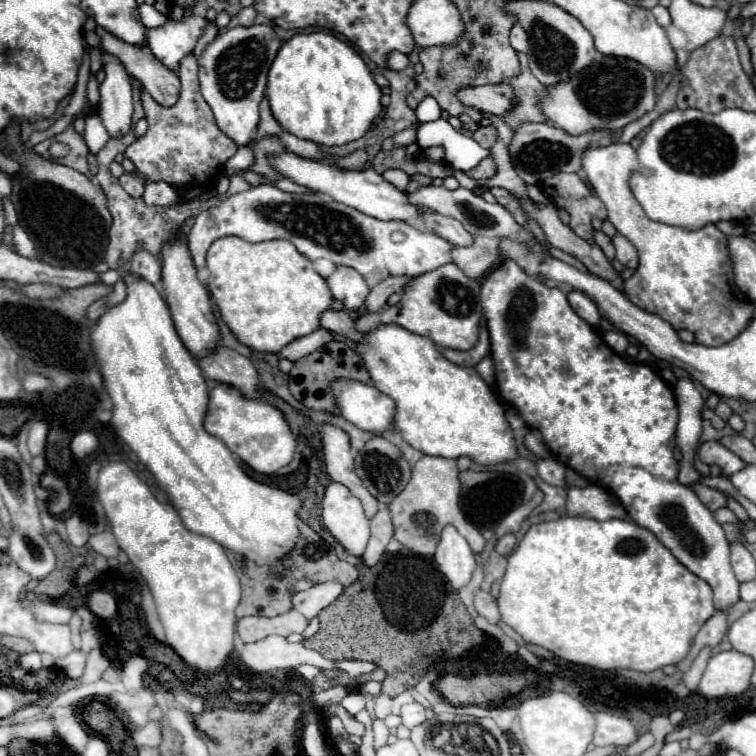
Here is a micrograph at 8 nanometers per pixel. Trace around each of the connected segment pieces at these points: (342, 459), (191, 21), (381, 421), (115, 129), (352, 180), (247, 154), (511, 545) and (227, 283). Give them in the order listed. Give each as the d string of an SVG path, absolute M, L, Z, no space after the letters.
M321 425L319 431L323 437L323 455L327 473L331 475L333 481L349 487L349 491L353 491L353 495L361 499L365 517L373 519L375 513L379 511L379 503L377 499L373 499L373 495L369 495L369 491L365 491L365 485L361 483L361 479L357 479L357 473L353 471L353 453L347 433L333 425Z
M187 13L179 21L167 17L165 25L147 31L147 47L161 65L179 73L181 59L193 53L193 47L207 25L209 21L205 17L193 13Z
M337 379L331 385L331 391L337 397L337 405L343 417L355 427L371 433L385 433L395 429L393 415L397 407L393 399L377 391L377 387L359 381Z
M105 53L105 73L107 77L99 85L101 99L97 115L101 117L109 137L119 139L131 131L131 115L133 115L131 77L123 69L123 65L109 53Z
M283 153L279 157L269 157L269 163L279 169L287 179L305 185L317 193L325 193L329 197L333 197L337 203L343 203L347 207L353 207L365 215L383 219L383 221L403 221L409 225L421 225L427 231L435 233L437 237L449 241L455 247L469 247L473 245L473 235L469 235L469 231L465 231L465 227L461 227L461 223L457 223L457 219L449 219L447 215L437 215L437 211L425 211L425 207L417 207L413 203L409 203L409 197L405 191L399 191L397 187L393 187L389 181L385 181L379 173L375 173L373 169L365 169L365 171L339 171L335 167L323 165L319 161L313 159L303 159L297 157L293 153Z
M247 145L247 147L239 147L237 153L225 163L225 175L237 175L237 173L243 173L247 169L251 169L255 163L255 155L253 155L253 149Z
M513 535L501 537L501 539L497 541L497 545L495 545L495 551L497 551L499 555L509 555L513 549L515 549L515 537L513 537Z
M221 237L209 247L207 269L207 287L211 291L211 297L215 297L223 321L231 327L231 331L243 345L255 351L277 353L293 339L311 335L321 327L319 319L333 303L333 295L327 287L327 281L313 269L313 263L305 259L305 255L301 255L297 247L293 247L293 243L289 243L287 239L249 243L241 237Z

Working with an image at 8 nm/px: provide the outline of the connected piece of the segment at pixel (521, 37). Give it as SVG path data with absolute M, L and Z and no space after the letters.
M513 27L511 29L511 47L517 51L527 51L529 49L529 37L525 35L523 27Z

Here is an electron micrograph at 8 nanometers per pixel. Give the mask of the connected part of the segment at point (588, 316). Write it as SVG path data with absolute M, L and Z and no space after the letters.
M573 291L573 293L569 293L569 295L567 295L567 299L569 299L569 305L573 307L573 311L575 311L581 319L585 319L585 321L587 321L589 325L593 325L593 327L597 327L597 325L599 325L601 315L599 315L599 311L597 311L595 303L593 303L585 293Z

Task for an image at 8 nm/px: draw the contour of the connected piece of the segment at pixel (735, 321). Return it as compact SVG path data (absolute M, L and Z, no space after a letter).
M627 143L587 149L583 153L583 171L595 195L607 207L607 221L611 221L639 253L639 267L625 281L625 295L633 305L659 315L671 323L675 331L691 331L695 343L707 347L725 345L749 327L755 305L747 303L743 293L737 291L737 315L731 311L733 265L727 249L727 235L723 235L715 225L687 231L651 221L629 189L631 171L641 171L641 167L635 149Z

